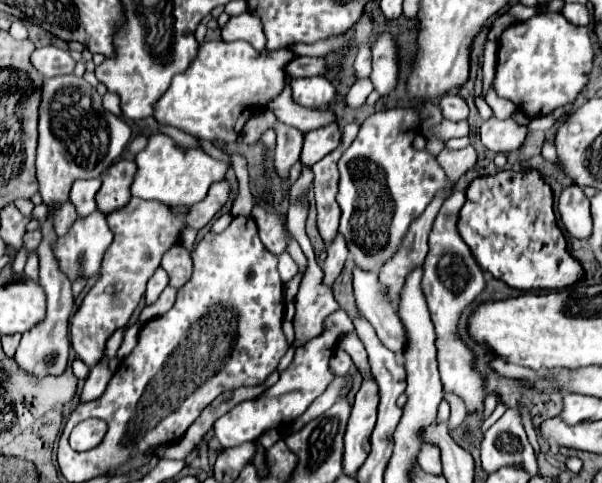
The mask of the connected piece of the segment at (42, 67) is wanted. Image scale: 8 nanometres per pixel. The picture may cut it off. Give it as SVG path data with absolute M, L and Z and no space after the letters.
M53 45L35 49L31 55L31 63L45 79L57 75L69 75L75 69L75 59L69 55L69 51Z

